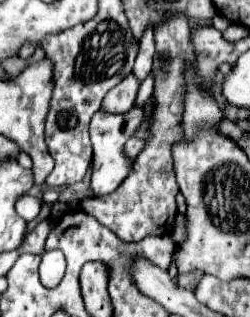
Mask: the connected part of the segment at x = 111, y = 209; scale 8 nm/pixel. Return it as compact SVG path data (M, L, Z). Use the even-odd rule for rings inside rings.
M175 16L159 22L155 26L155 112L153 112L153 124L151 124L151 136L147 138L147 144L143 152L135 158L133 170L123 180L123 184L101 198L81 200L81 210L97 218L103 226L107 226L111 232L117 234L123 242L139 242L145 236L163 236L171 234L175 216L177 216L177 204L175 194L179 192L179 186L175 182L173 174L173 156L171 146L181 136L179 120L183 114L183 62L191 60L193 48L189 40L189 20L185 16Z

